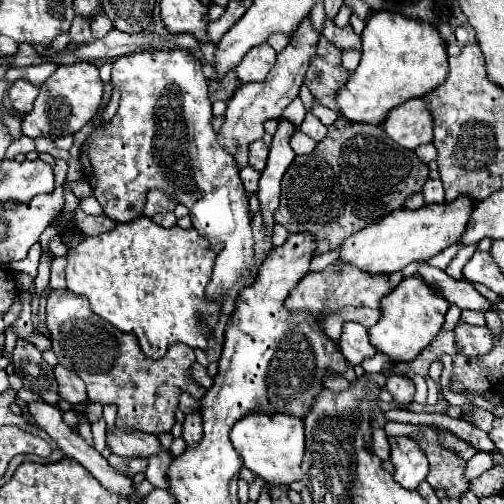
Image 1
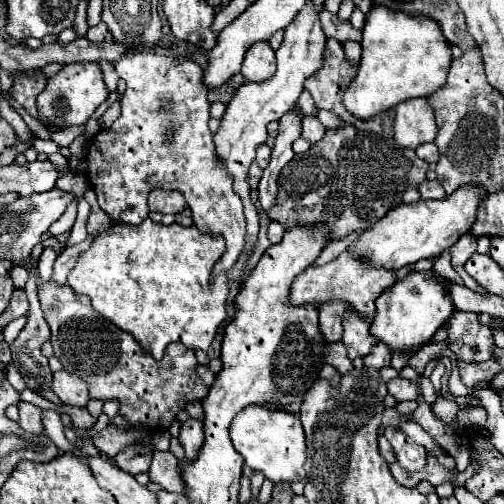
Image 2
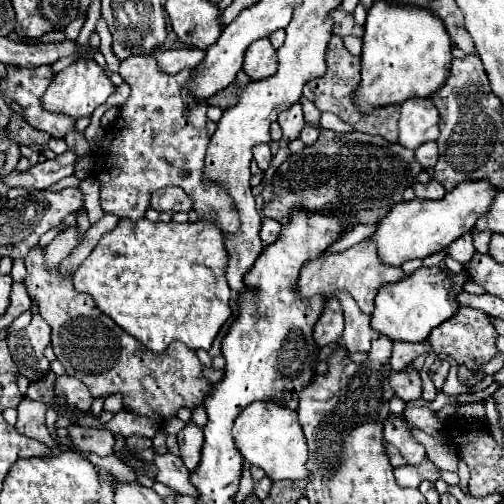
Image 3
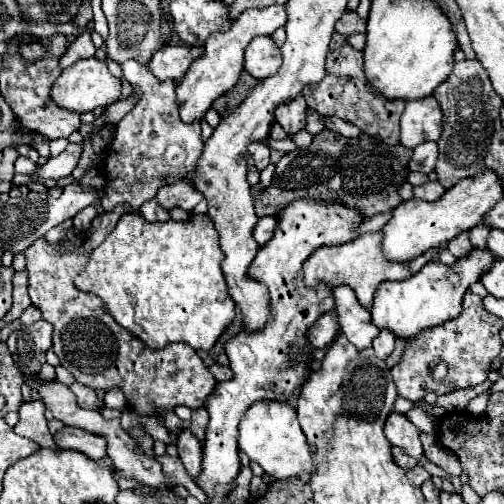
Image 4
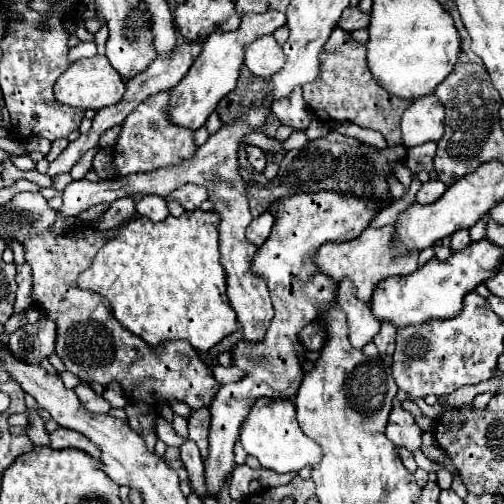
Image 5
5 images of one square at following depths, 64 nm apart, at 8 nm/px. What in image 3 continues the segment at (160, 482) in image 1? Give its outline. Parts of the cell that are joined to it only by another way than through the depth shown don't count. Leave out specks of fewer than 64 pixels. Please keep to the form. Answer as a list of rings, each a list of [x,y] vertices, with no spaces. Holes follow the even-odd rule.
[[[170,452],[166,454],[156,454],[154,456],[154,466],[156,466],[156,482],[166,484],[178,494],[188,494],[196,496],[196,488],[192,488],[188,480],[188,468],[184,466],[180,456],[174,456]]]

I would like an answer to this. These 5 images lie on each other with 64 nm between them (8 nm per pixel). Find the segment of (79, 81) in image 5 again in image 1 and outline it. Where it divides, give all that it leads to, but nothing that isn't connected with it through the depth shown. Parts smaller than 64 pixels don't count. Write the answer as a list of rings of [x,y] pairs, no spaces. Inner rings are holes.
[[[76,62],[72,66],[58,66],[56,72],[40,86],[40,94],[34,100],[34,108],[22,116],[22,134],[30,138],[50,138],[50,140],[76,134],[96,114],[100,100],[102,100],[102,80],[94,64]]]

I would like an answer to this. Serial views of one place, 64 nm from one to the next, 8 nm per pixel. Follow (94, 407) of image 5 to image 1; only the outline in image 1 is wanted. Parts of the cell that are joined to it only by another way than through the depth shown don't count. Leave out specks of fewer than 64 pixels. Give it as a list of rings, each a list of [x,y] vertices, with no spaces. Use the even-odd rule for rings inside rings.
[[[56,364],[54,376],[58,380],[58,390],[60,390],[62,400],[68,400],[70,404],[86,402],[86,386],[74,372],[66,370],[62,364]]]

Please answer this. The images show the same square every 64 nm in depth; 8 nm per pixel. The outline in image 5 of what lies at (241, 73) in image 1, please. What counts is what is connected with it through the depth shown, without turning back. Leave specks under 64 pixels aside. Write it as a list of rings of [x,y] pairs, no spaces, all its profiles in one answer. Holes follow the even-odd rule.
[[[260,36],[246,48],[244,64],[254,76],[268,80],[284,66],[284,52],[272,36]]]

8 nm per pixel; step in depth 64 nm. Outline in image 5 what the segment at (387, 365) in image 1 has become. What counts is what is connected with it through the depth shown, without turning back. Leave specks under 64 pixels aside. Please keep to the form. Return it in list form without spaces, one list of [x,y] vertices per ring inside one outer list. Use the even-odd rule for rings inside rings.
[[[382,324],[380,332],[374,336],[374,344],[380,354],[394,354],[394,346],[396,346],[394,336],[396,336],[396,328],[392,328],[390,324]]]

